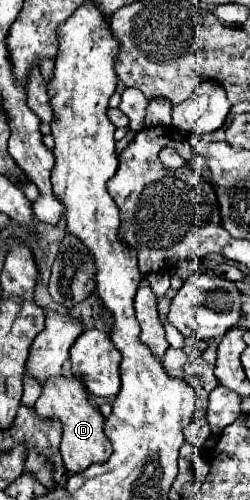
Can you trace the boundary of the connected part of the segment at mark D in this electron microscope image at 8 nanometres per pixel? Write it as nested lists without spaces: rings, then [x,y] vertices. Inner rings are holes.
[[[78,375],[50,377],[50,381],[46,381],[46,385],[42,385],[42,395],[38,397],[34,409],[42,417],[58,417],[62,421],[60,453],[64,459],[64,467],[70,473],[84,471],[88,465],[104,463],[110,457],[112,445],[110,445],[108,437],[104,437],[106,435],[104,417],[96,407],[92,407],[90,393],[86,391],[86,387],[82,385],[82,379],[78,379]]]

